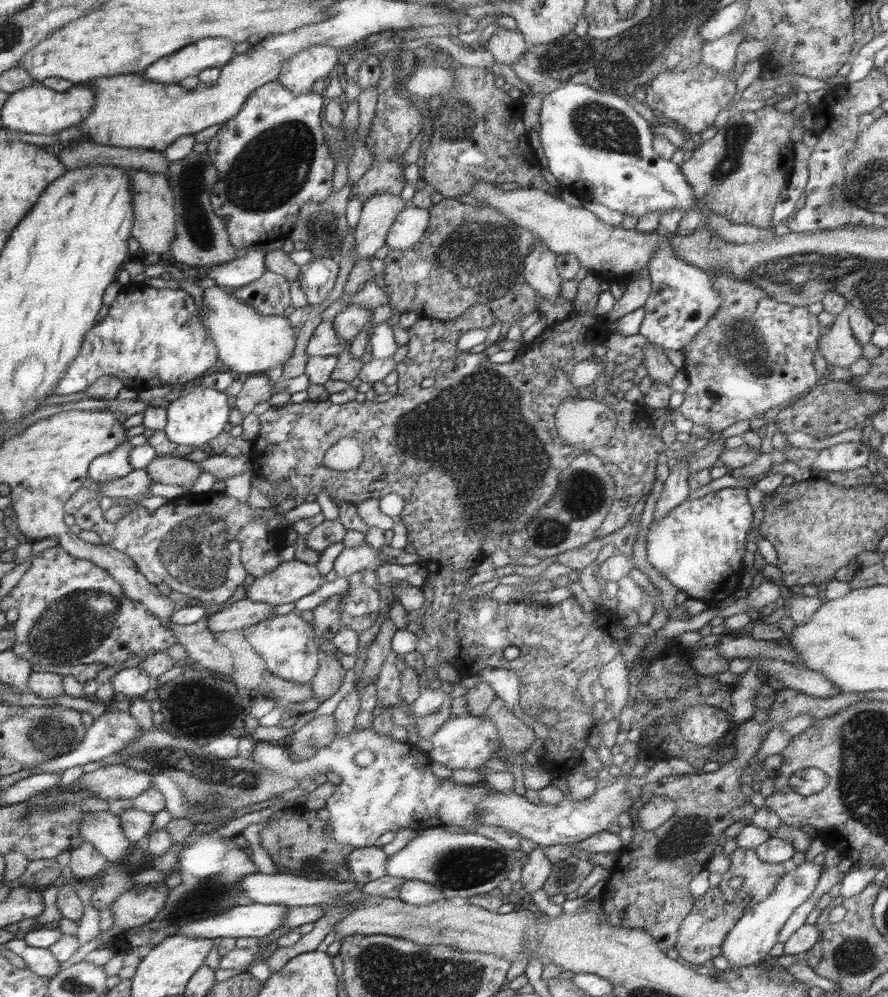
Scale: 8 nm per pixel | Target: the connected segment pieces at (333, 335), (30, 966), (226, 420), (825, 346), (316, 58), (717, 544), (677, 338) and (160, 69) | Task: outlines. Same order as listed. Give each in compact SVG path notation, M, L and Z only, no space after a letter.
M332 320L322 321L314 330L306 353L312 356L335 356L337 357L351 341L340 338L334 328Z
M17 937L9 940L5 946L23 958L26 962L26 969L46 978L46 980L56 978L62 970L59 960L50 949L29 945L23 938Z
M199 382L195 384L194 391L186 391L182 397L172 401L168 406L169 421L166 423L165 433L173 443L204 449L212 443L213 438L226 432L226 426L230 426L232 404L230 394L213 388L202 388Z
M847 304L844 312L836 316L829 331L821 336L820 354L834 367L849 367L850 364L858 362L863 357L863 345L856 340L849 323L849 314L854 311L855 308L851 304Z
M314 46L285 63L277 78L278 83L290 88L294 95L310 93L319 79L328 79L338 64L340 50L326 46Z
M729 487L708 493L702 498L688 498L682 505L670 511L664 519L652 522L646 538L646 560L664 576L664 579L669 580L679 591L685 592L688 599L702 600L708 605L722 602L740 588L744 572L744 542L754 514L748 500L748 488L744 487Z
M666 232L664 236L663 244L653 254L647 266L652 292L643 307L645 315L639 333L652 344L682 350L720 310L723 302L714 290L713 277L701 268L678 258L669 242L671 233Z
M206 38L188 45L184 50L178 50L169 57L153 65L141 74L152 82L164 85L179 84L184 78L198 77L206 69L221 69L235 57L236 44L230 39Z

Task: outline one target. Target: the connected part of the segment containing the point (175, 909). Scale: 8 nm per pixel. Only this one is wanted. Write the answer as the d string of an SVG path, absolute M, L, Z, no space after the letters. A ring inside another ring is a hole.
M199 829L192 832L187 840L183 843L183 848L180 850L178 868L182 881L176 888L172 888L168 892L168 902L164 908L148 924L136 928L130 928L122 932L121 938L128 946L146 946L147 944L160 944L164 938L170 936L172 928L178 924L208 918L215 914L220 914L226 910L235 907L236 901L243 897L239 884L242 878L249 874L256 873L256 864L252 861L247 851L241 846L237 839L229 839L218 835L216 829L203 830Z

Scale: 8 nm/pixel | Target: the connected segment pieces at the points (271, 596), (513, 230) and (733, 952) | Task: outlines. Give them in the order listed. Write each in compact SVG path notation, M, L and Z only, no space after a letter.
M294 559L278 566L273 573L266 574L264 578L255 578L246 590L245 598L274 606L295 603L316 592L325 582L316 565Z
M442 199L429 207L429 225L422 238L408 250L389 249L383 260L386 265L384 280L388 285L382 288L389 294L389 304L400 314L416 312L420 317L452 321L474 305L488 306L494 316L502 322L501 334L507 334L515 322L540 309L537 292L525 277L525 258L539 240L531 230L526 230L491 206L474 207L457 199Z
M804 861L796 866L791 862L787 863L786 871L771 895L744 912L722 942L721 955L730 964L727 970L759 965L760 962L765 961L772 946L779 942L779 936L786 920L800 904L804 904L809 899L825 870L826 866L816 864L814 861Z

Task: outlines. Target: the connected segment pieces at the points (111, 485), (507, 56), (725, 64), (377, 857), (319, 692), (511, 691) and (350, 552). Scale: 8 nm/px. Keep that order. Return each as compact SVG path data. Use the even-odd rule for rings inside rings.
M132 469L124 478L108 482L83 482L83 487L92 487L98 492L99 499L109 497L126 498L128 501L139 502L145 492L150 491L153 480L148 476L145 469Z
M498 29L485 44L484 49L494 55L497 64L514 65L526 55L530 46L518 30Z
M733 31L713 42L702 42L700 56L704 65L710 65L720 74L728 77L732 73L738 55L738 46L744 41L744 34Z
M381 847L355 848L349 855L348 866L352 881L367 883L387 874L386 861L389 856Z
M331 653L322 654L317 673L311 680L313 697L320 702L328 700L340 688L345 672L338 656Z
M489 666L480 670L478 675L494 689L497 698L502 699L510 710L519 704L521 680L514 671Z
M366 540L355 548L344 548L334 562L337 577L349 578L352 574L362 571L376 571L380 566L388 564L386 558L379 558L379 553L369 547Z

